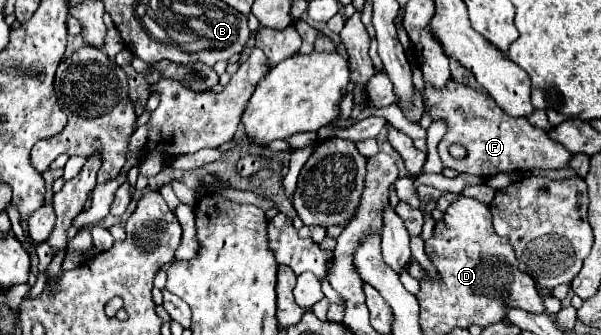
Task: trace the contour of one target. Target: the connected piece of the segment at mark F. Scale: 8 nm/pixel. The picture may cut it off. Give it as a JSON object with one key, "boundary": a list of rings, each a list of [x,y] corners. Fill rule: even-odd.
{"boundary":[[[449,82],[443,90],[433,90],[425,86],[425,104],[431,108],[433,120],[445,118],[447,120],[447,134],[439,142],[439,156],[443,166],[455,168],[457,172],[477,174],[483,178],[495,176],[497,172],[511,172],[511,170],[529,170],[529,168],[567,168],[573,154],[553,142],[545,130],[535,128],[527,122],[527,118],[511,118],[499,110],[497,102],[477,92],[471,86]],[[451,144],[461,144],[467,150],[463,160],[457,160],[449,154]]]}

